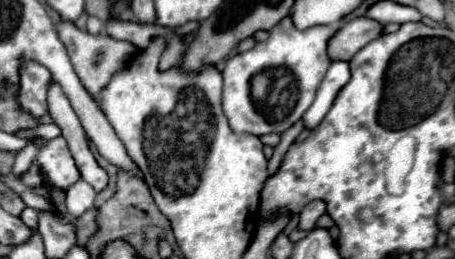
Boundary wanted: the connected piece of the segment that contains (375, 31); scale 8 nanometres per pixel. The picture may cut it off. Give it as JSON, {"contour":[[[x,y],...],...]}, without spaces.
{"contour":[[[356,17],[338,29],[338,37],[330,41],[330,59],[334,57],[354,57],[364,45],[382,35],[382,23],[370,17]]]}

